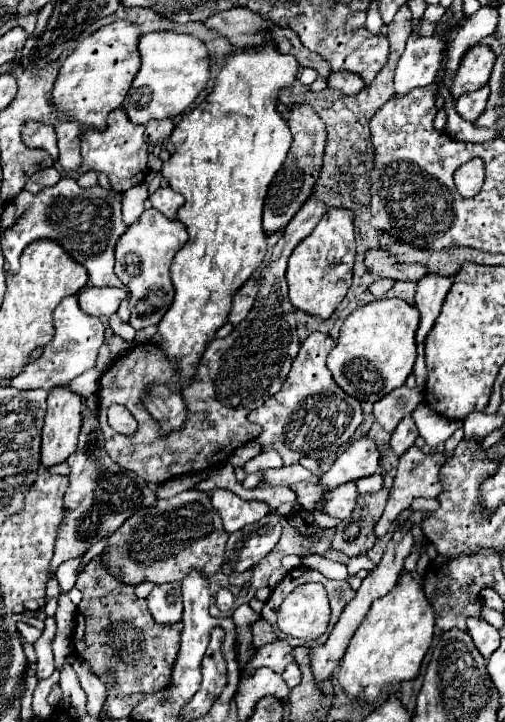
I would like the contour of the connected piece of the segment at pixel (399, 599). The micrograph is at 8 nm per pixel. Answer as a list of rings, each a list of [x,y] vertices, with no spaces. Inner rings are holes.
[[[401,573],[397,585],[385,597],[373,601],[359,629],[351,637],[337,675],[337,681],[345,693],[349,697],[357,697],[361,703],[373,703],[383,687],[411,681],[431,647],[435,617],[437,615],[427,601],[423,587],[411,573]]]

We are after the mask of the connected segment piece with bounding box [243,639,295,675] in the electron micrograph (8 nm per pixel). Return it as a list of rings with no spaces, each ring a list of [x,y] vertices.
[[[275,639],[273,643],[267,643],[261,649],[257,649],[255,657],[251,659],[251,663],[243,675],[251,675],[255,669],[261,669],[261,667],[269,667],[281,675],[289,663],[295,663],[293,645],[289,641]]]

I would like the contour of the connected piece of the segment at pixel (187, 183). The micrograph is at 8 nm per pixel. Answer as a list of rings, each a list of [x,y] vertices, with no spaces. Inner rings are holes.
[[[265,45],[265,49],[235,51],[225,59],[213,93],[197,109],[187,113],[169,137],[169,141],[175,145],[175,153],[169,157],[169,161],[163,163],[161,173],[167,177],[169,185],[185,197],[185,205],[179,209],[177,219],[187,227],[189,241],[171,263],[175,299],[169,311],[159,321],[157,335],[153,337],[153,343],[157,343],[167,359],[173,361],[179,379],[173,387],[151,385],[141,395],[145,409],[159,423],[159,435],[169,435],[185,425],[187,407],[181,397],[181,389],[189,385],[189,381],[197,373],[197,365],[201,361],[201,355],[205,353],[207,343],[227,323],[233,293],[243,287],[243,283],[253,275],[253,271],[261,265],[267,253],[267,235],[261,225],[263,201],[271,179],[283,165],[291,147],[291,131],[281,113],[275,109],[275,103],[277,93],[285,89],[289,81],[295,81],[297,75],[299,65],[293,61],[293,57],[281,55],[277,53],[277,49],[269,49],[269,45]]]

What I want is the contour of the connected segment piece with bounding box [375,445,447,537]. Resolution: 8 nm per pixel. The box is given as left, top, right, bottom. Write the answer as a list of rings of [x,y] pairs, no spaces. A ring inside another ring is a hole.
[[[411,447],[399,461],[399,467],[397,467],[397,475],[395,475],[395,483],[389,491],[389,501],[387,501],[387,507],[383,511],[383,517],[379,519],[377,527],[375,527],[375,533],[377,537],[383,537],[387,535],[387,531],[391,529],[391,525],[395,523],[395,519],[399,517],[399,513],[403,509],[407,509],[411,505],[413,499],[417,497],[437,497],[441,493],[441,483],[439,483],[439,469],[441,465],[445,463],[445,453],[423,453],[419,447]]]

